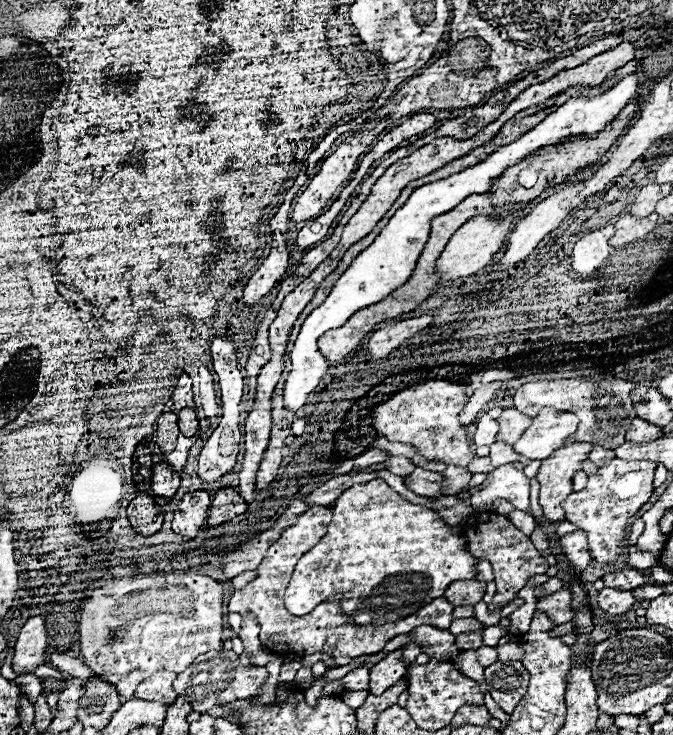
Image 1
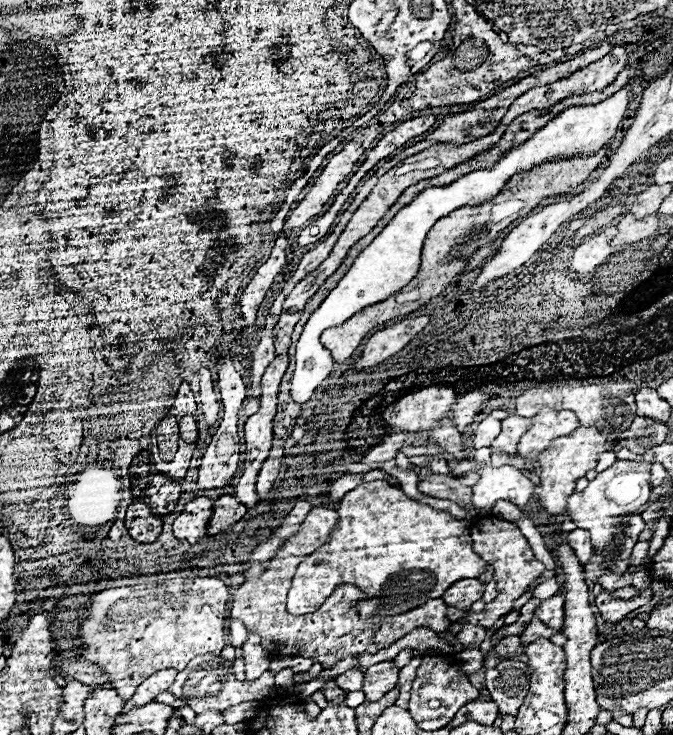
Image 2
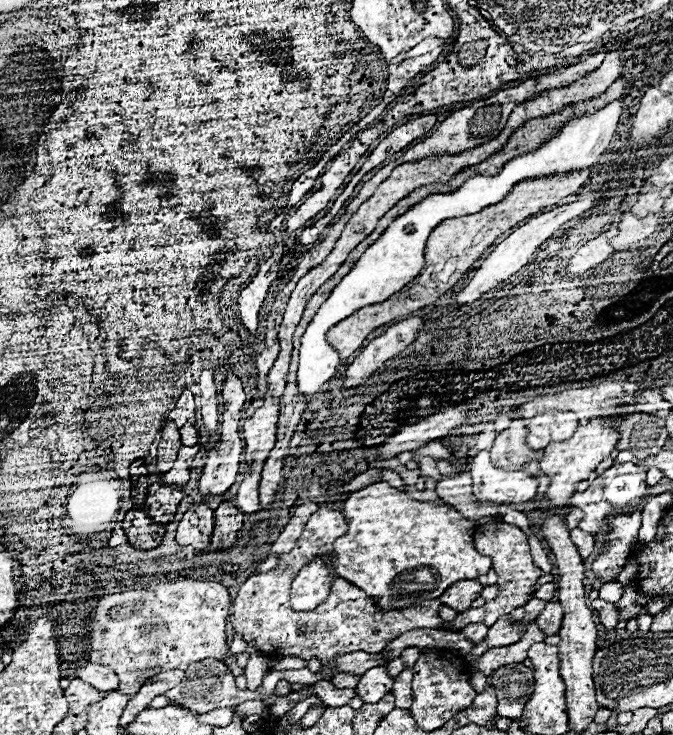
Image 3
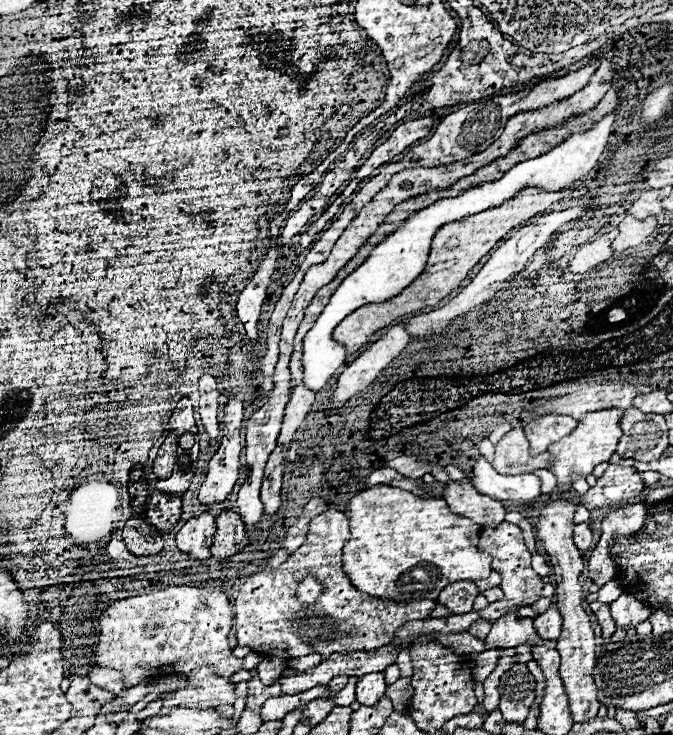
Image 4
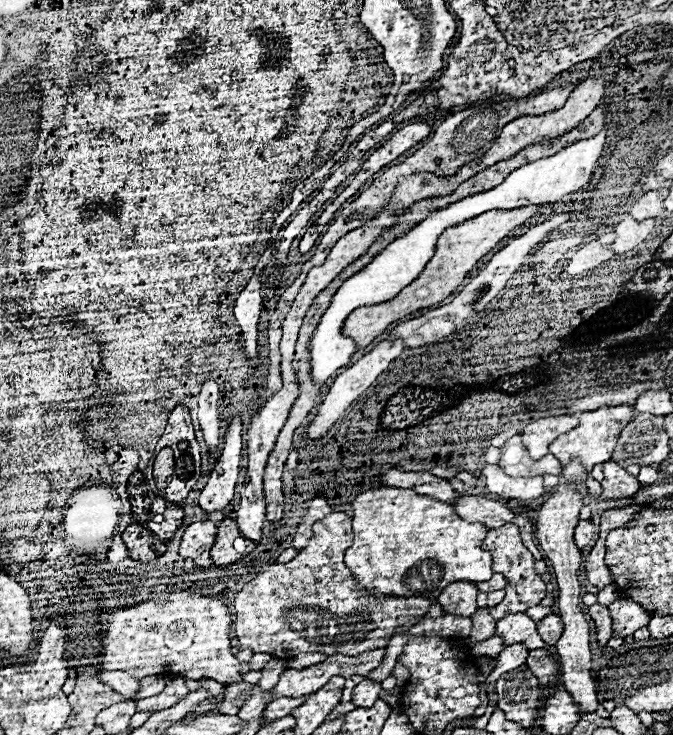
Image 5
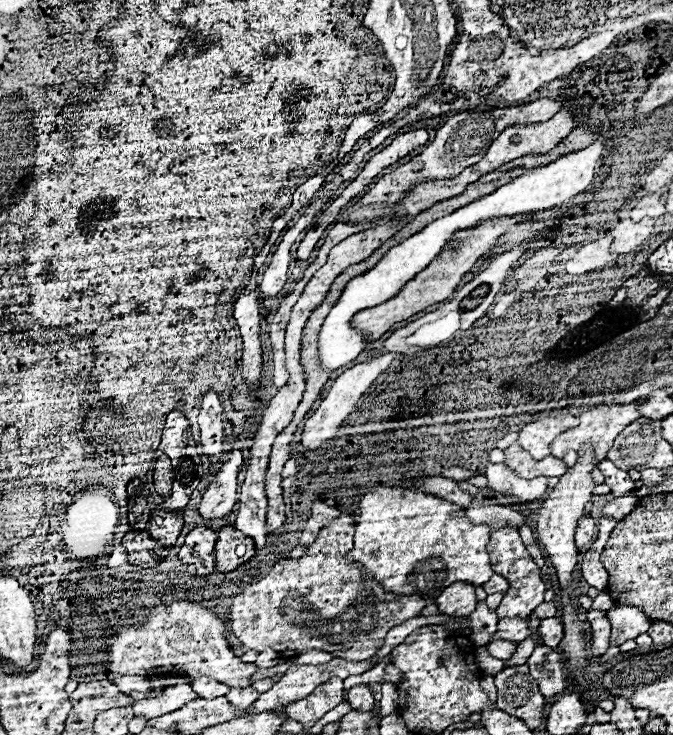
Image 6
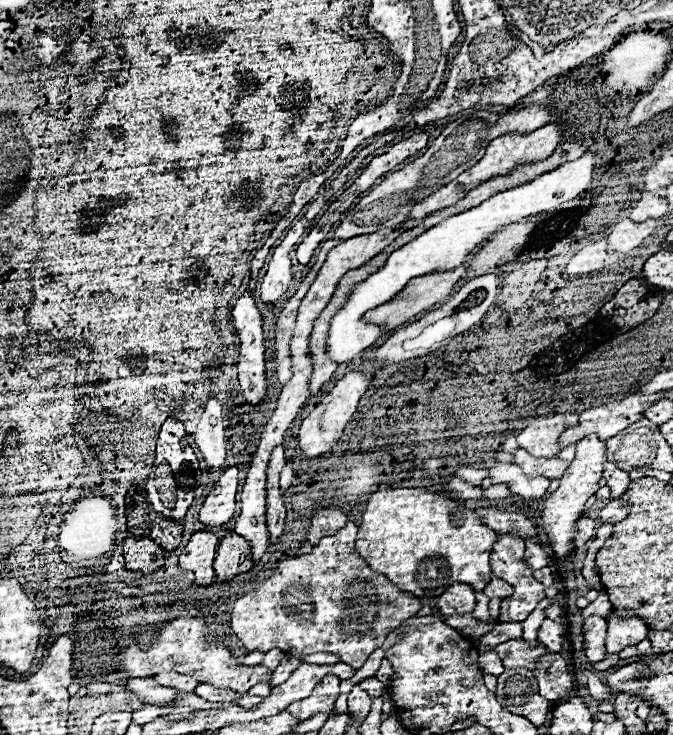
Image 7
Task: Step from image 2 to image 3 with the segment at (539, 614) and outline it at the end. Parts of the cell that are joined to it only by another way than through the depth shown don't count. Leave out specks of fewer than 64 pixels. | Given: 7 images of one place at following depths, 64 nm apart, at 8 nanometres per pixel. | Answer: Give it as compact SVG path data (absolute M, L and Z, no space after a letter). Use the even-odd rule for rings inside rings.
M556 600L548 602L546 608L538 614L536 622L540 624L540 628L542 628L548 636L558 634L560 622L562 622L562 606L560 606L560 602L556 602Z

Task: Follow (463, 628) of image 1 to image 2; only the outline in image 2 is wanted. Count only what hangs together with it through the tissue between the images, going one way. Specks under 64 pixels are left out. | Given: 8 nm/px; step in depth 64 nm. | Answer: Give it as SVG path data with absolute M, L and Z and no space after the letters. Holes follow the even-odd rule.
M494 514L482 516L482 518L478 518L478 520L474 522L472 540L474 540L472 550L474 550L480 558L484 558L484 560L494 568L494 580L498 582L498 596L496 596L490 604L486 604L484 612L472 612L472 610L470 610L464 620L452 622L452 626L450 626L450 632L452 632L452 634L460 632L460 628L466 626L466 624L492 628L494 622L496 622L500 616L504 616L506 612L510 612L514 600L520 598L520 596L526 592L526 588L530 586L530 582L532 582L534 578L538 578L538 576L546 570L544 564L536 560L536 556L534 556L528 540L522 536L522 532L520 532L512 522L502 520L502 518L494 516Z

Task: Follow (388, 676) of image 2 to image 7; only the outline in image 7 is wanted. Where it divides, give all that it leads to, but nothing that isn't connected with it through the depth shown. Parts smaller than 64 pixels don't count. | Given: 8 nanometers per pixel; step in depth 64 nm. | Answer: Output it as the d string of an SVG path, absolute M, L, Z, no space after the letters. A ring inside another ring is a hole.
M354 684L348 696L348 712L356 718L366 718L370 712L370 702L372 698L368 696L368 692L362 690L358 684Z

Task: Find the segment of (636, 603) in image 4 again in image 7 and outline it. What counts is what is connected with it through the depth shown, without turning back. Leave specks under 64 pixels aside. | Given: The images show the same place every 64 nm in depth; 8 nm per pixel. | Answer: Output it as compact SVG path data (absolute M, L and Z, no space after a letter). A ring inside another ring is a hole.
M612 612L608 616L608 636L606 636L606 650L608 654L620 652L624 646L634 646L646 638L648 626L638 616L618 616Z

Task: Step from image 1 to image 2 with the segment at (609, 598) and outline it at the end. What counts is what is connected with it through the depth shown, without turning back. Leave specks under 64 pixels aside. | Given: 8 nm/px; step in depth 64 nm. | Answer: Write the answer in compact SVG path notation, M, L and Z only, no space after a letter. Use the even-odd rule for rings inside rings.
M602 590L602 592L596 596L596 600L594 600L594 604L598 606L598 610L600 610L600 614L602 614L602 618L604 618L606 622L622 620L626 614L630 614L632 610L644 606L646 602L650 602L650 594L648 594L648 592L624 600L624 598L614 598L608 590Z

